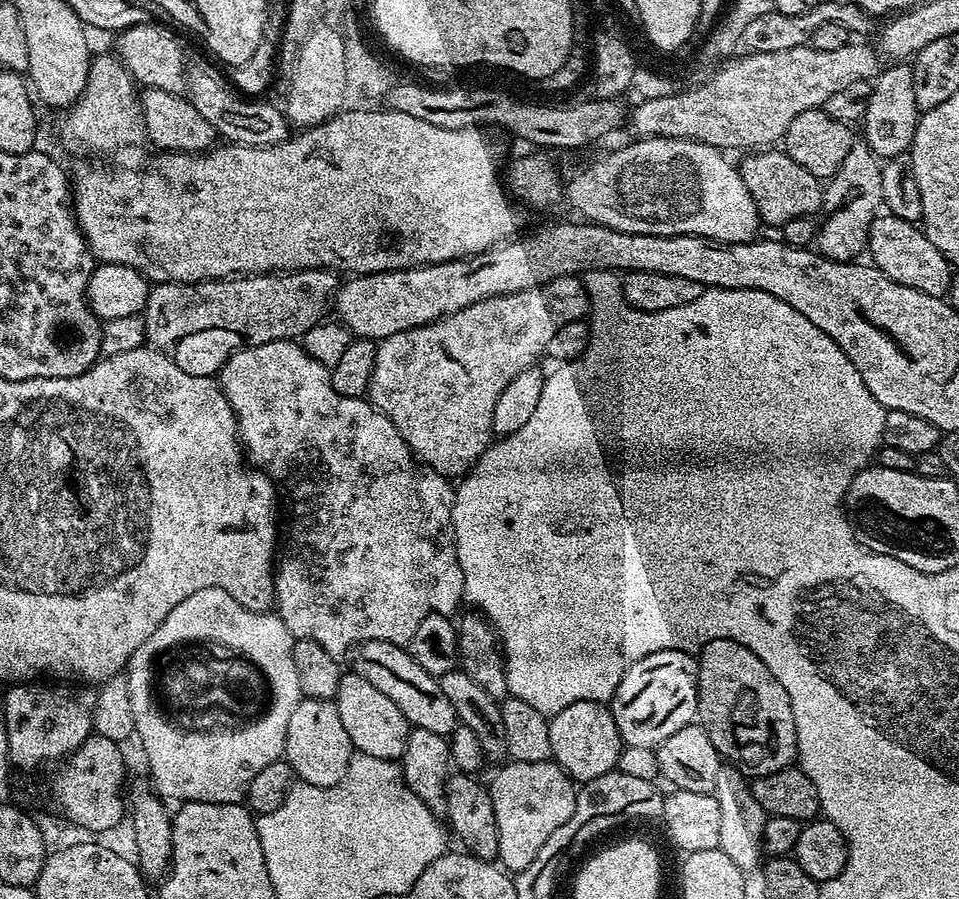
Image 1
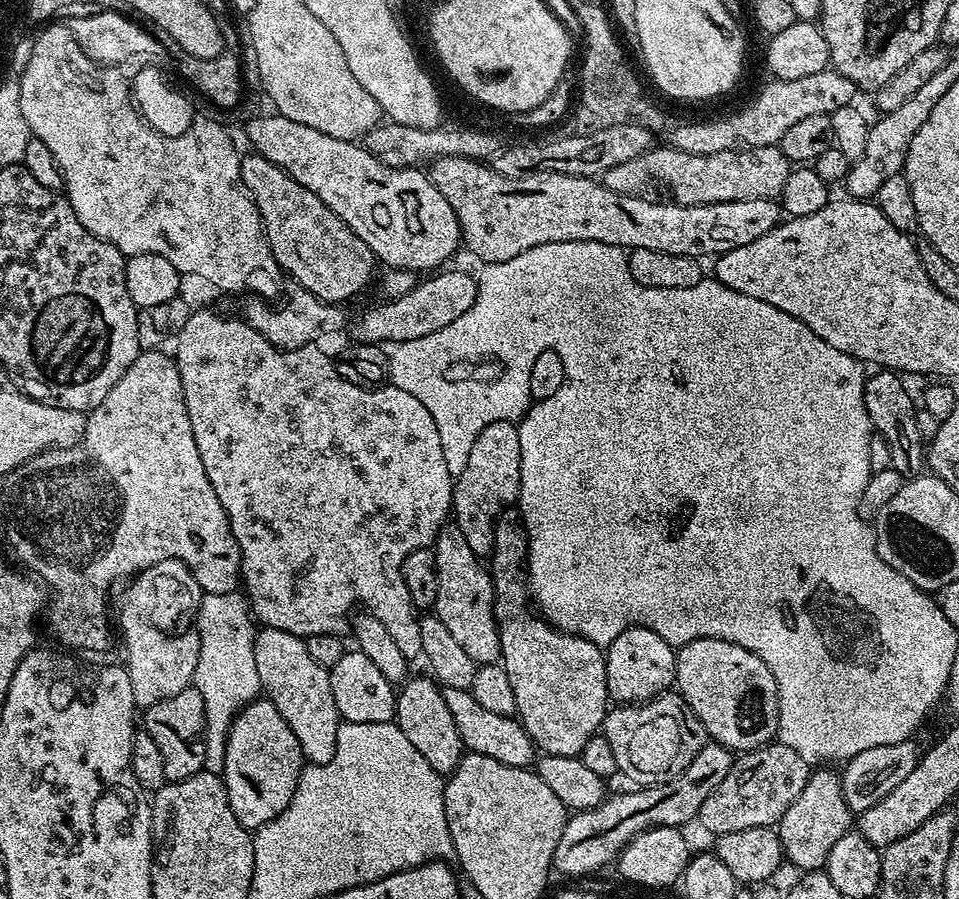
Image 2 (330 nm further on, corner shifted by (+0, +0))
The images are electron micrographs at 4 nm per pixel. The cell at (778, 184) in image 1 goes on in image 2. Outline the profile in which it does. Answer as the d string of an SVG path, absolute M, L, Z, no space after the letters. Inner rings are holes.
M654 146L622 166L606 170L602 182L623 196L635 196L648 179L657 180L677 204L713 204L731 200L771 200L779 197L790 171L790 162L779 146L745 148L722 154L686 154L671 146Z

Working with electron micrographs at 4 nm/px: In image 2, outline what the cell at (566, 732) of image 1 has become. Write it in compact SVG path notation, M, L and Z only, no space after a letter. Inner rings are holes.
M515 507L507 508L496 520L490 571L496 591L494 610L496 624L500 628L500 660L514 690L516 716L541 753L549 756L579 756L582 746L586 746L586 742L590 742L590 738L597 736L603 729L604 717L610 711L604 661L606 652L586 638L560 631L534 611L527 586L527 562L528 535L524 521Z

